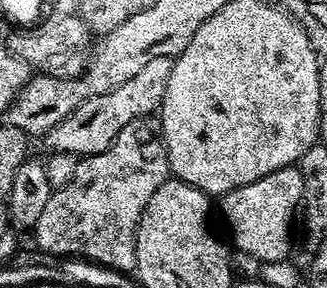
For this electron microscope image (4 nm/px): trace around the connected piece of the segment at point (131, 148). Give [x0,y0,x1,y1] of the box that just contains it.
[32,118,171,272]

